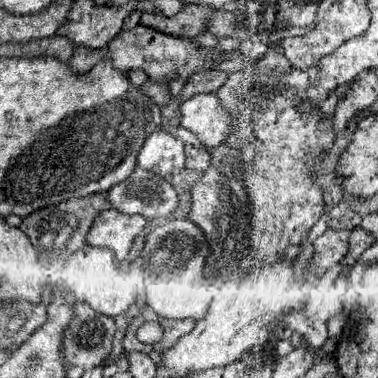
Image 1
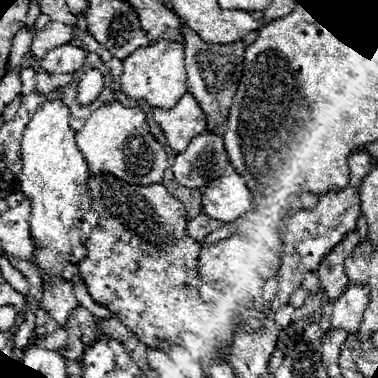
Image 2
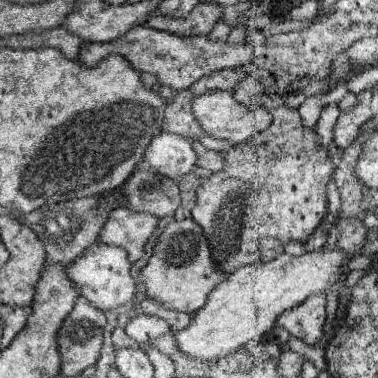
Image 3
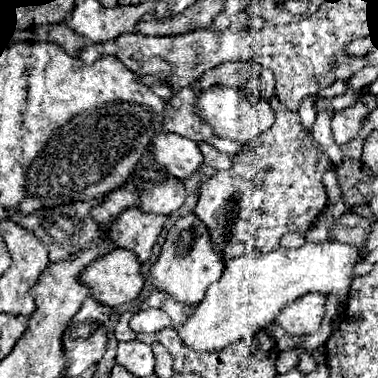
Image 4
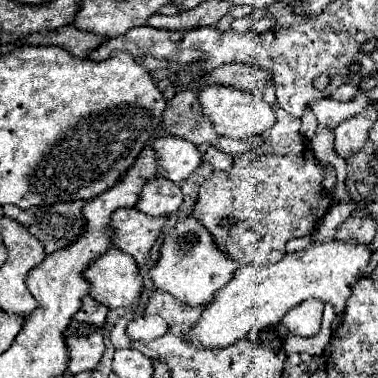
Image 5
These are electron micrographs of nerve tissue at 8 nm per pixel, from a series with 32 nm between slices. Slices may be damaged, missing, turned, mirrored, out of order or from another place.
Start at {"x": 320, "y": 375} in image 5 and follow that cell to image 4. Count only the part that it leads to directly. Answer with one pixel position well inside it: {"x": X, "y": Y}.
{"x": 319, "y": 377}

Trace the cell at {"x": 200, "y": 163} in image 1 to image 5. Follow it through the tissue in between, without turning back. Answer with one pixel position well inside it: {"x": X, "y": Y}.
{"x": 212, "y": 155}

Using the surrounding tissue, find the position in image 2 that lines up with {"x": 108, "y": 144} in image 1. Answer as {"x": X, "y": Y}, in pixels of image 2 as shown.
{"x": 266, "y": 156}

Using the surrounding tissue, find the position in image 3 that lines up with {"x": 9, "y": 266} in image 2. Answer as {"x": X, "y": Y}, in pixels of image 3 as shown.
{"x": 339, "y": 303}

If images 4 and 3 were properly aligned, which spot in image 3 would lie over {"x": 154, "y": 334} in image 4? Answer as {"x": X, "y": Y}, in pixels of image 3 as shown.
{"x": 152, "y": 342}

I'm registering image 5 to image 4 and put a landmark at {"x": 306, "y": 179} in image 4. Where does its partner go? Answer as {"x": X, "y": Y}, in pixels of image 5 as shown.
{"x": 307, "y": 184}

